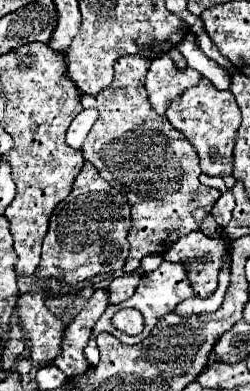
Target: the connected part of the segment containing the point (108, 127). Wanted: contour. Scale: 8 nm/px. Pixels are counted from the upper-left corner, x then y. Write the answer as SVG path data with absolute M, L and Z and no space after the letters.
M125 54L115 62L115 78L111 84L115 92L81 96L85 108L93 106L101 112L83 142L83 158L89 160L99 170L101 178L113 184L113 188L117 188L131 204L133 224L127 236L131 250L123 272L137 270L143 256L167 252L173 240L179 240L193 230L201 230L213 238L221 236L221 226L211 214L201 224L191 216L193 208L213 208L221 194L199 182L201 168L193 144L189 144L189 140L185 140L167 118L153 112L145 92L147 68L149 60L143 56Z

